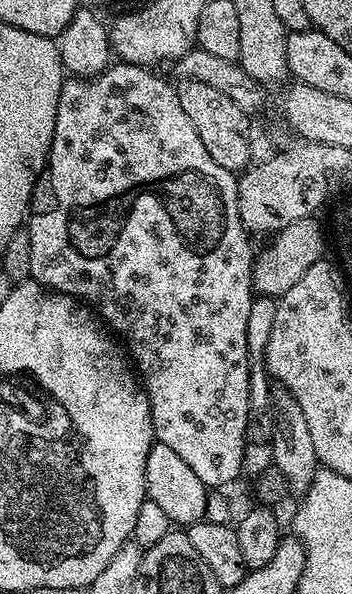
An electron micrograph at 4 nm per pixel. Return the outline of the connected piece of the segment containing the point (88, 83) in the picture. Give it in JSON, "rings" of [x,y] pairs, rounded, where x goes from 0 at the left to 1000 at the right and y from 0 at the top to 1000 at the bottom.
{"rings":[[[327,103],[281,126],[202,130],[182,138],[162,170],[162,204],[151,217],[145,256],[134,261],[134,279],[122,283],[122,293],[99,306],[99,323],[88,327],[85,369],[71,382],[82,392],[82,453],[99,475],[151,490],[176,490],[182,497],[210,497],[267,519],[278,535],[344,572],[401,640],[415,684],[418,678],[429,684],[438,737],[500,759],[594,823],[634,823],[622,820],[693,798],[690,758],[707,744],[702,699],[716,697],[707,641],[713,608],[702,603],[696,554],[707,547],[707,520],[719,502],[713,448],[724,443],[724,429],[713,423],[716,404],[685,379],[673,352],[679,310],[670,296],[628,285],[628,278],[594,264],[594,251],[571,244],[560,217],[548,217],[526,184],[514,184],[506,152],[435,121],[429,113]]]}

